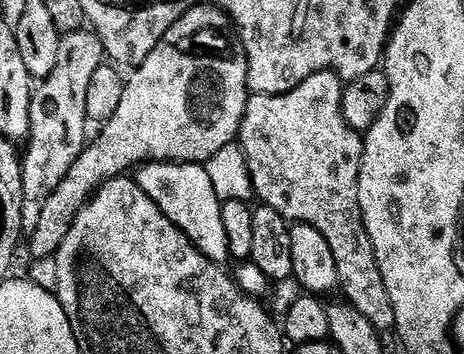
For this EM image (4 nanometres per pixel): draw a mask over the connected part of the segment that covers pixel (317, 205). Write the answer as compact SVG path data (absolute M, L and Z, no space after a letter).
M330 71L328 73L316 73L311 75L311 79L307 79L303 83L299 83L299 87L295 87L286 93L279 95L267 95L266 93L253 93L247 103L247 111L245 118L241 124L239 134L239 146L245 153L247 167L250 169L250 179L253 180L253 189L255 197L260 204L270 205L275 211L279 211L279 215L283 215L286 221L290 223L300 223L315 227L315 231L319 231L319 235L323 235L323 239L327 239L328 245L331 246L331 255L335 255L335 267L337 268L337 280L339 282L340 292L345 292L344 300L348 304L354 305L359 311L359 315L367 315L367 319L371 319L371 323L376 327L378 333L388 334L389 329L395 326L395 307L391 307L391 295L387 295L387 283L383 283L383 275L379 263L375 259L375 247L371 247L371 239L367 235L367 227L365 220L361 214L359 207L359 171L361 170L361 160L363 159L363 151L365 143L362 134L357 133L347 123L347 119L343 113L343 97L345 95L345 85L336 73Z

